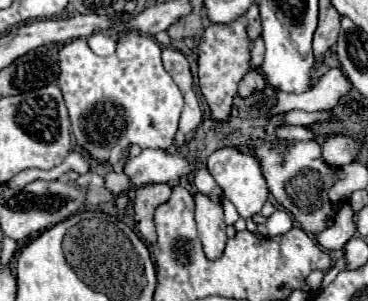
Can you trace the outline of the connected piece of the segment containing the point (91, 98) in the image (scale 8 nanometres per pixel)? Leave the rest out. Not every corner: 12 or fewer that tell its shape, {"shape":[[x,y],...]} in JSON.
{"shape":[[161,44],[59,50],[79,148],[103,164],[169,150],[183,94]]}

